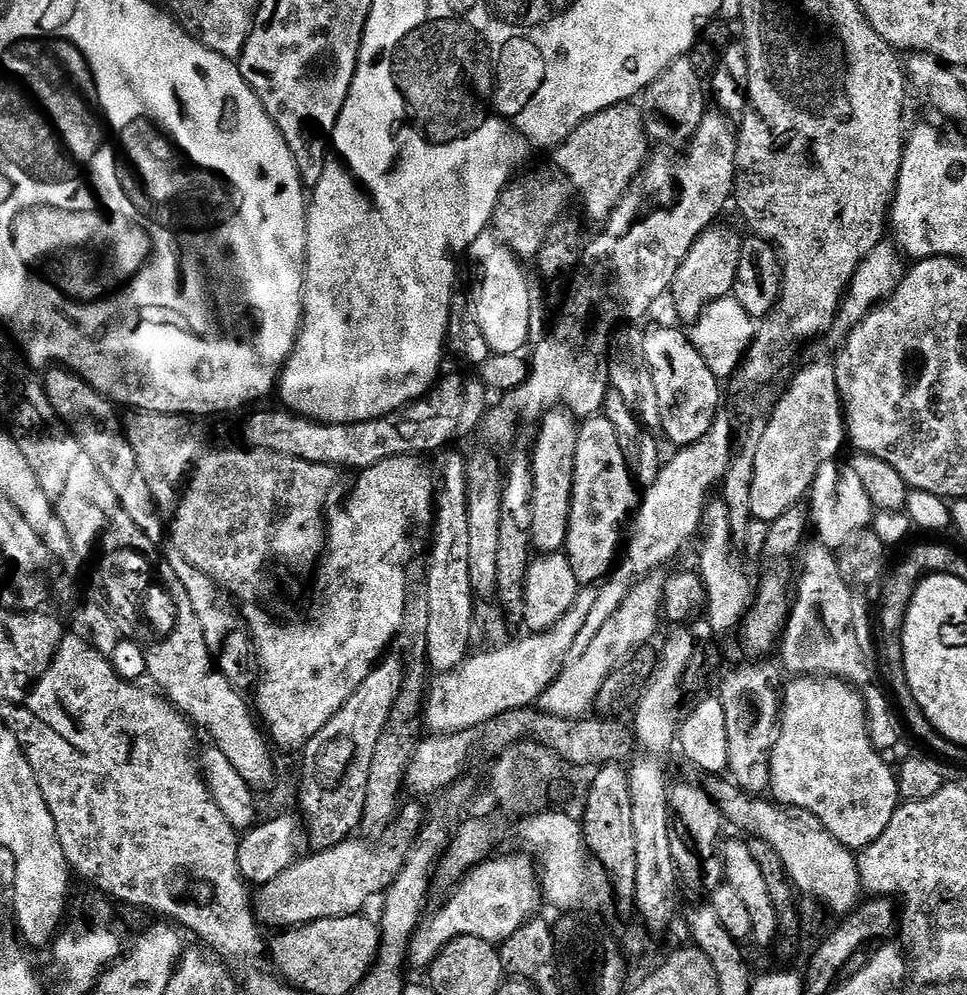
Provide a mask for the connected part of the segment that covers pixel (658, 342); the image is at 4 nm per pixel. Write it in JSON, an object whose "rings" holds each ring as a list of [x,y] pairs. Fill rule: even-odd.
{"rings":[[[662,324],[645,327],[641,349],[656,385],[663,433],[678,448],[700,441],[718,418],[720,381],[693,347],[691,337],[678,328]]]}

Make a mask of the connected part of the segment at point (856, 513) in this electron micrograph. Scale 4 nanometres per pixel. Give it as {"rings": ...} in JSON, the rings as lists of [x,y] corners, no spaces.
{"rings":[[[840,463],[822,465],[810,491],[810,520],[814,525],[814,532],[816,528],[820,535],[817,536],[819,543],[833,550],[839,550],[843,544],[851,545],[873,523],[874,517],[872,503],[866,490],[862,490],[858,474],[854,474],[851,463]]]}

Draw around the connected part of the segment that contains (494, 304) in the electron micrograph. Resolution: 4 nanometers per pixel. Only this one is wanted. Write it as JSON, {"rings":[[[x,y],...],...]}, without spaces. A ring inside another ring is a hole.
{"rings":[[[495,231],[483,232],[476,239],[474,253],[476,260],[480,263],[480,289],[476,292],[476,312],[474,319],[479,324],[482,334],[486,338],[491,351],[498,355],[514,355],[523,353],[524,347],[529,347],[530,341],[528,331],[530,330],[530,312],[534,307],[532,290],[528,286],[528,276],[524,273],[525,265],[519,256],[500,238]]]}

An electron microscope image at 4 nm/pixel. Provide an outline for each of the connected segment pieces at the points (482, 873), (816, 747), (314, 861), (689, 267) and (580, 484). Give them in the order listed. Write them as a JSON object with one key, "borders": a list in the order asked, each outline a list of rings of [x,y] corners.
{"borders":[[[[500,856],[475,865],[455,885],[456,893],[417,928],[409,944],[409,965],[421,970],[431,968],[440,951],[459,936],[482,938],[499,945],[533,919],[542,907],[542,895],[537,869],[529,860],[524,856]]],[[[797,675],[790,680],[782,688],[782,711],[771,757],[771,795],[776,795],[775,803],[789,810],[817,816],[812,818],[818,821],[819,827],[825,828],[844,847],[868,848],[890,826],[890,818],[894,818],[901,799],[893,765],[891,768],[883,760],[885,757],[871,740],[864,697],[846,680],[834,676]]],[[[414,802],[404,804],[398,812],[398,823],[384,837],[371,840],[349,838],[333,847],[319,849],[304,860],[299,859],[274,880],[257,889],[254,898],[256,914],[263,921],[280,924],[282,928],[297,928],[328,917],[359,915],[368,900],[387,893],[401,873],[425,820],[420,805]]],[[[710,227],[696,239],[672,283],[671,291],[676,292],[676,308],[680,311],[681,318],[687,322],[695,322],[715,300],[733,295],[736,276],[740,273],[742,236],[732,228],[720,227]]],[[[604,414],[599,416],[587,417],[579,425],[580,437],[578,438],[578,450],[576,451],[576,461],[574,462],[574,490],[572,491],[572,509],[570,510],[570,530],[568,531],[568,542],[566,545],[566,555],[570,566],[574,570],[574,574],[579,578],[581,585],[594,585],[597,582],[603,581],[605,577],[613,571],[614,565],[617,563],[616,551],[618,553],[622,548],[622,540],[620,544],[620,528],[629,527],[630,521],[633,519],[634,513],[638,507],[638,485],[633,479],[631,470],[629,470],[626,458],[623,457],[622,447],[619,446],[618,434],[615,432],[614,426]]]]}

